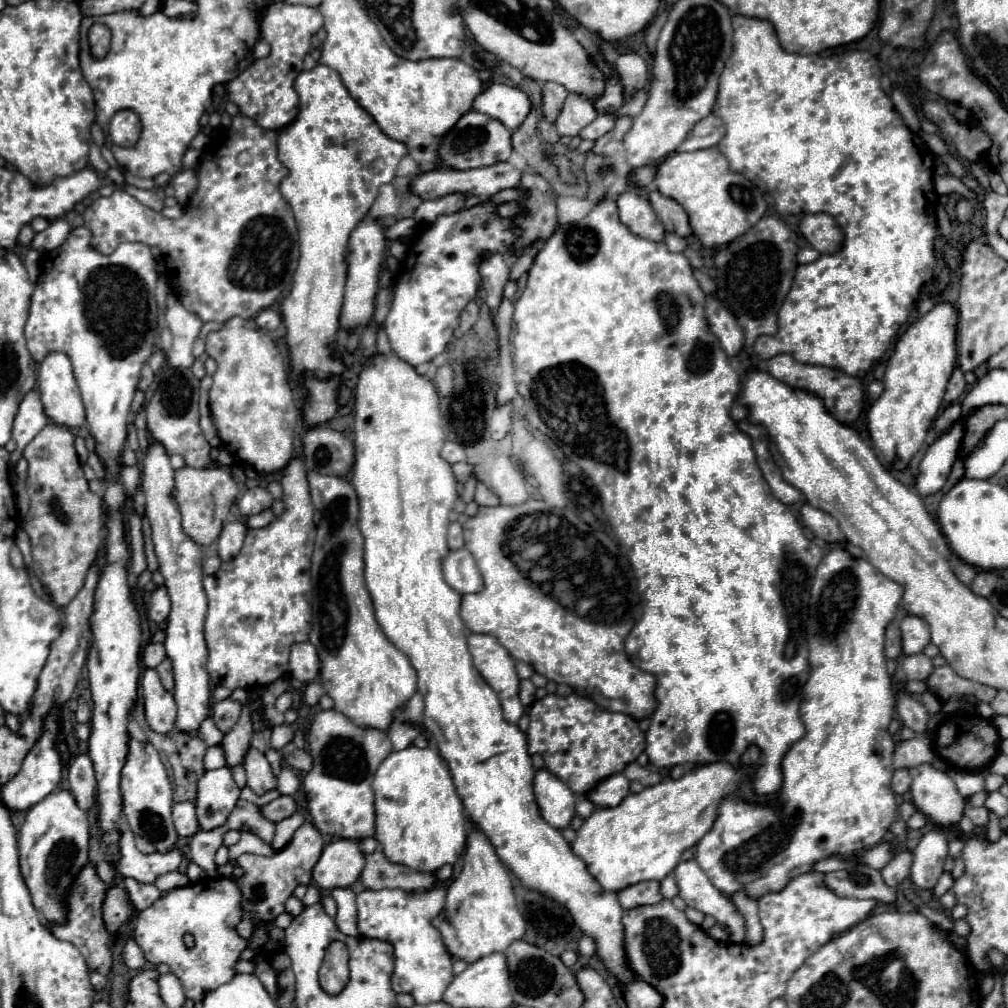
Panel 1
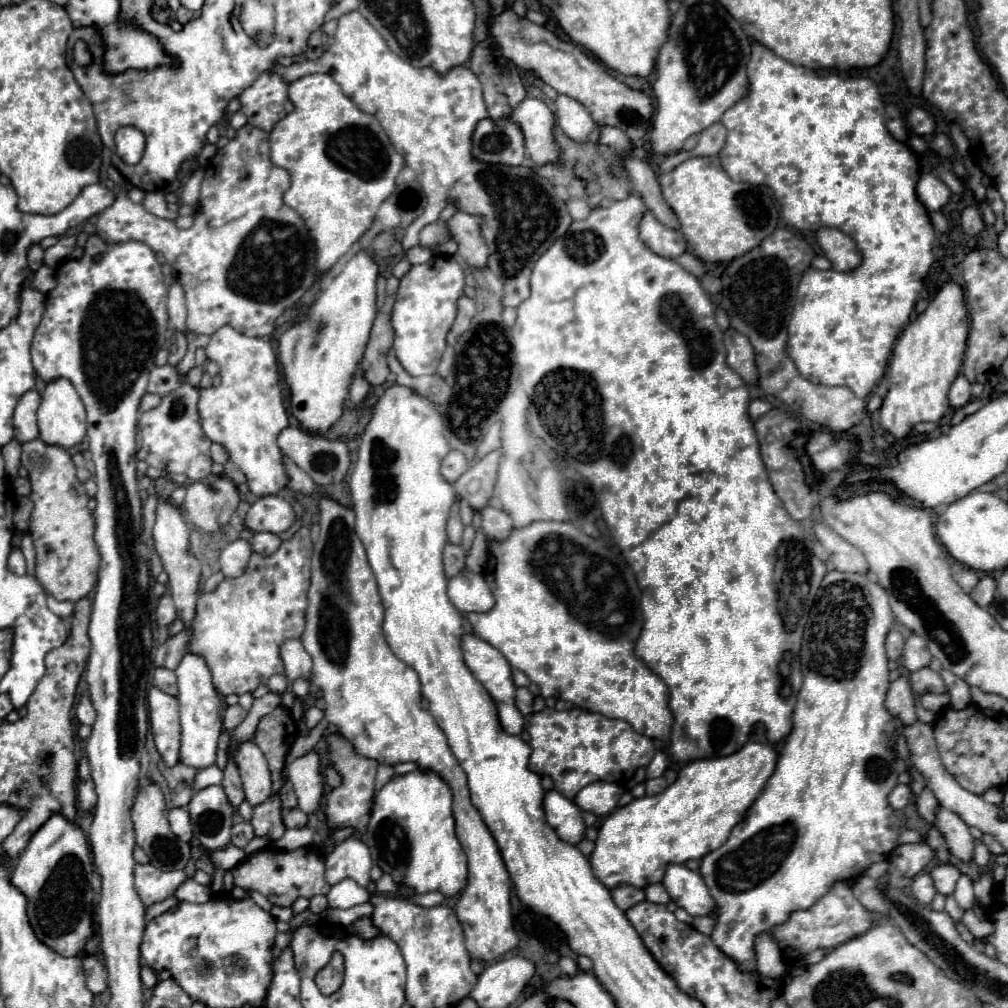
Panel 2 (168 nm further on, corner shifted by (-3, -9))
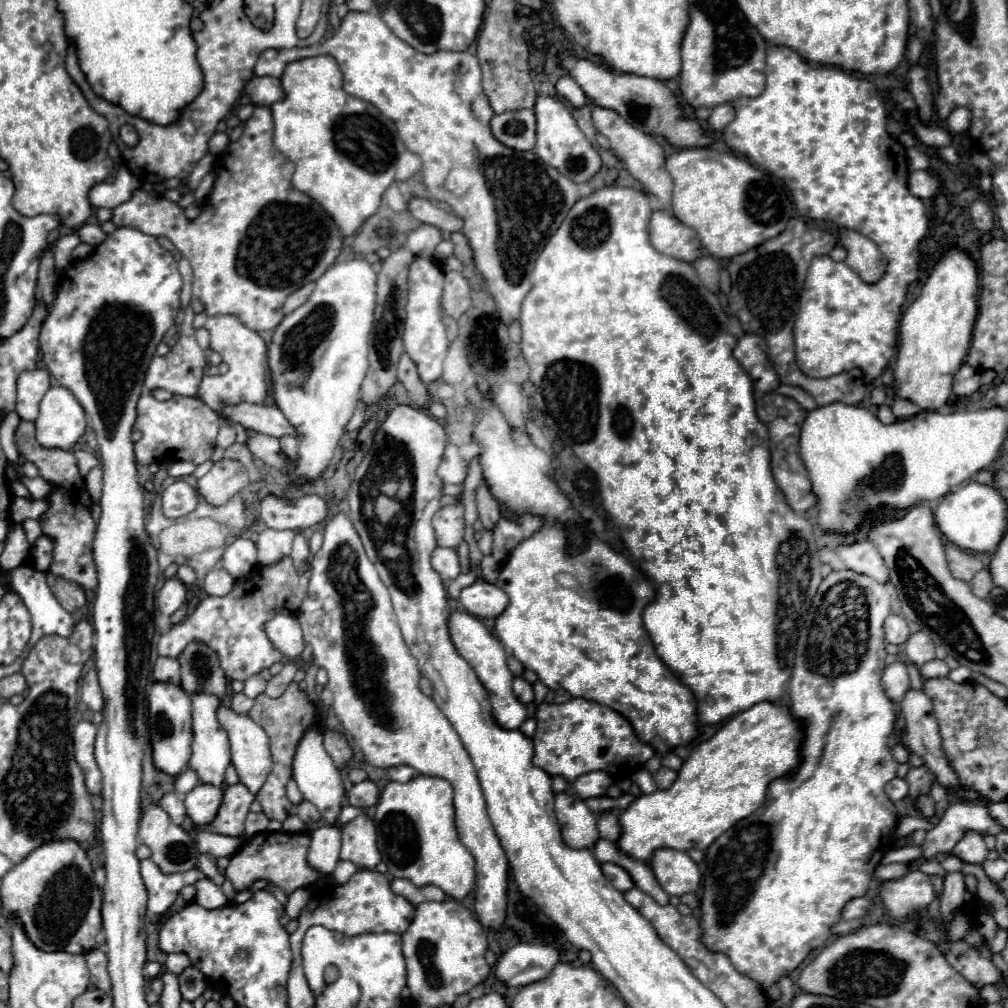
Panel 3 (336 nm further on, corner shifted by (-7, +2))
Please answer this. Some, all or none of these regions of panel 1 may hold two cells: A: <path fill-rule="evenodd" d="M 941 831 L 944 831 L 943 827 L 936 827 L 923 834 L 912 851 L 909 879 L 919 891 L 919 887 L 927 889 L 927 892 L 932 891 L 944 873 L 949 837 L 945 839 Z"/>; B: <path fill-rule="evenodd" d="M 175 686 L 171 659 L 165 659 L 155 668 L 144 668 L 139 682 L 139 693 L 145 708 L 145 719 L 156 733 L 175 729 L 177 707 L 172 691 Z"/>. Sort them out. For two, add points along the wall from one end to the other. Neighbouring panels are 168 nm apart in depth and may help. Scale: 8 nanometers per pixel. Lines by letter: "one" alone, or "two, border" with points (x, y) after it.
A: one
B: two, border (155, 668), (160, 683), (166, 690), (171, 692)

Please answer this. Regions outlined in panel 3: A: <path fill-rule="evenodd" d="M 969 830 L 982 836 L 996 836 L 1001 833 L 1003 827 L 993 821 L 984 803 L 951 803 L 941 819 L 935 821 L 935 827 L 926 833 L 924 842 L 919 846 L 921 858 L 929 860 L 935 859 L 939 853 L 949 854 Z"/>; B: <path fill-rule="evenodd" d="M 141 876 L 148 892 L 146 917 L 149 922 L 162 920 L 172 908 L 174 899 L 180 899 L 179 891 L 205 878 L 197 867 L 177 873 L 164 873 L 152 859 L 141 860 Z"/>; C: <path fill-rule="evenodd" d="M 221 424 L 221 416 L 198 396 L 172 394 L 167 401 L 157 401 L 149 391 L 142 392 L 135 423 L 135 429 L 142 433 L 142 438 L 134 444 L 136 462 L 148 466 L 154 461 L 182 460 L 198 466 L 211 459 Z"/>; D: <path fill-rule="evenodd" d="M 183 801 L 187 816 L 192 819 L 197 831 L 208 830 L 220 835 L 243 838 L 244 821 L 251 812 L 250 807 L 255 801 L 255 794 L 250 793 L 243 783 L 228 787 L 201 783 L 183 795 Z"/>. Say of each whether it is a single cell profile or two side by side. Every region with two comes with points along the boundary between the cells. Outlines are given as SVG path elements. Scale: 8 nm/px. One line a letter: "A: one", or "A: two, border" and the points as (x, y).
A: one
B: one
C: one
D: two, border (224, 786), (221, 805), (215, 817), (208, 824), (196, 827)

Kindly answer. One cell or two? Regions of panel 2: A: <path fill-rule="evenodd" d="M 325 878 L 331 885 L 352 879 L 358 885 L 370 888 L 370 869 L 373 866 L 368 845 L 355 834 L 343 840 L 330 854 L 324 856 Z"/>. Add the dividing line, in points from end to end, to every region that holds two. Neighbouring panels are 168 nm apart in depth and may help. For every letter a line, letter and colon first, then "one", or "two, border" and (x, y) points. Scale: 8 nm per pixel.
A: one

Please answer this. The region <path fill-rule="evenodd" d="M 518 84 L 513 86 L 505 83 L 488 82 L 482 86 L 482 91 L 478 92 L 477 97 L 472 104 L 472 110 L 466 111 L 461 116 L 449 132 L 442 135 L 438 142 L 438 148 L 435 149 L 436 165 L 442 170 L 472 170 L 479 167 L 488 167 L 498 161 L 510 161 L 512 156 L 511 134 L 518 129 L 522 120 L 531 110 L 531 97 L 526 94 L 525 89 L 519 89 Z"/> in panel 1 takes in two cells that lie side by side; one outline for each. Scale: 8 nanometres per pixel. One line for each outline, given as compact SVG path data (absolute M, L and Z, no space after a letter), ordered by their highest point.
M488 82L482 86L472 104L472 110L487 115L491 119L501 121L509 131L513 132L521 125L522 120L531 110L531 97L525 89L519 89L505 83Z
M469 110L461 116L449 132L442 135L435 149L436 165L442 170L472 170L488 167L498 161L510 161L512 156L512 132L496 119Z

